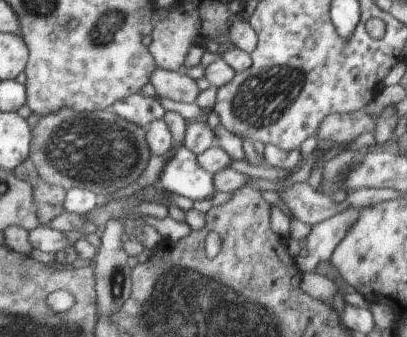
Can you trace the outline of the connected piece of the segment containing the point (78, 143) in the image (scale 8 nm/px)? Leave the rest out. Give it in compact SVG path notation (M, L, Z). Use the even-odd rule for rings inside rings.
M64 108L58 113L40 117L31 133L29 159L33 161L38 175L44 182L60 185L67 192L79 187L92 190L100 197L117 193L127 185L133 185L141 177L151 157L150 148L146 143L145 128L118 117L111 110L80 113L72 108Z

